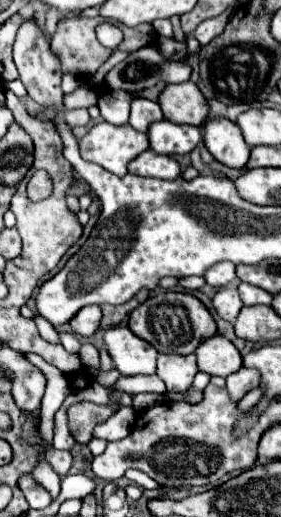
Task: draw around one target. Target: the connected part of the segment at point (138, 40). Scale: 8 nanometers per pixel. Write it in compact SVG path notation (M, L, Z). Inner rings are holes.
M145 23L145 25L137 25L137 27L119 27L123 31L123 41L119 43L119 51L137 51L139 47L145 47L145 45L153 45L155 39L157 39L157 33L153 29L153 25Z

